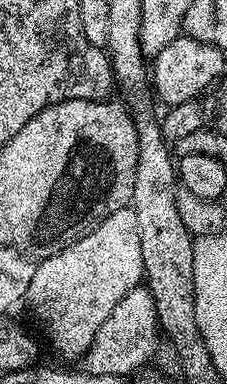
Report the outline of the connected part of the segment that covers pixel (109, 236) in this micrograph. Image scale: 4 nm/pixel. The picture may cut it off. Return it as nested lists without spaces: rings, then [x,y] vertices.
[[[127,206],[108,214],[91,232],[41,261],[32,274],[25,303],[46,323],[51,346],[64,359],[77,361],[92,346],[96,330],[112,314],[116,302],[143,280],[140,226],[136,226],[133,207]]]

